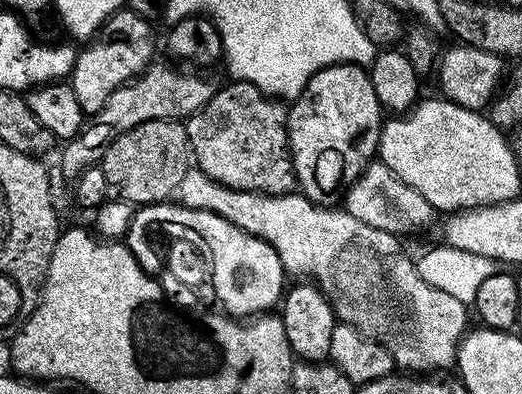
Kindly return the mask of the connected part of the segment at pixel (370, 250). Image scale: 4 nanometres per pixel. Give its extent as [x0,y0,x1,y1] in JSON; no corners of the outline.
[175,166,469,374]

